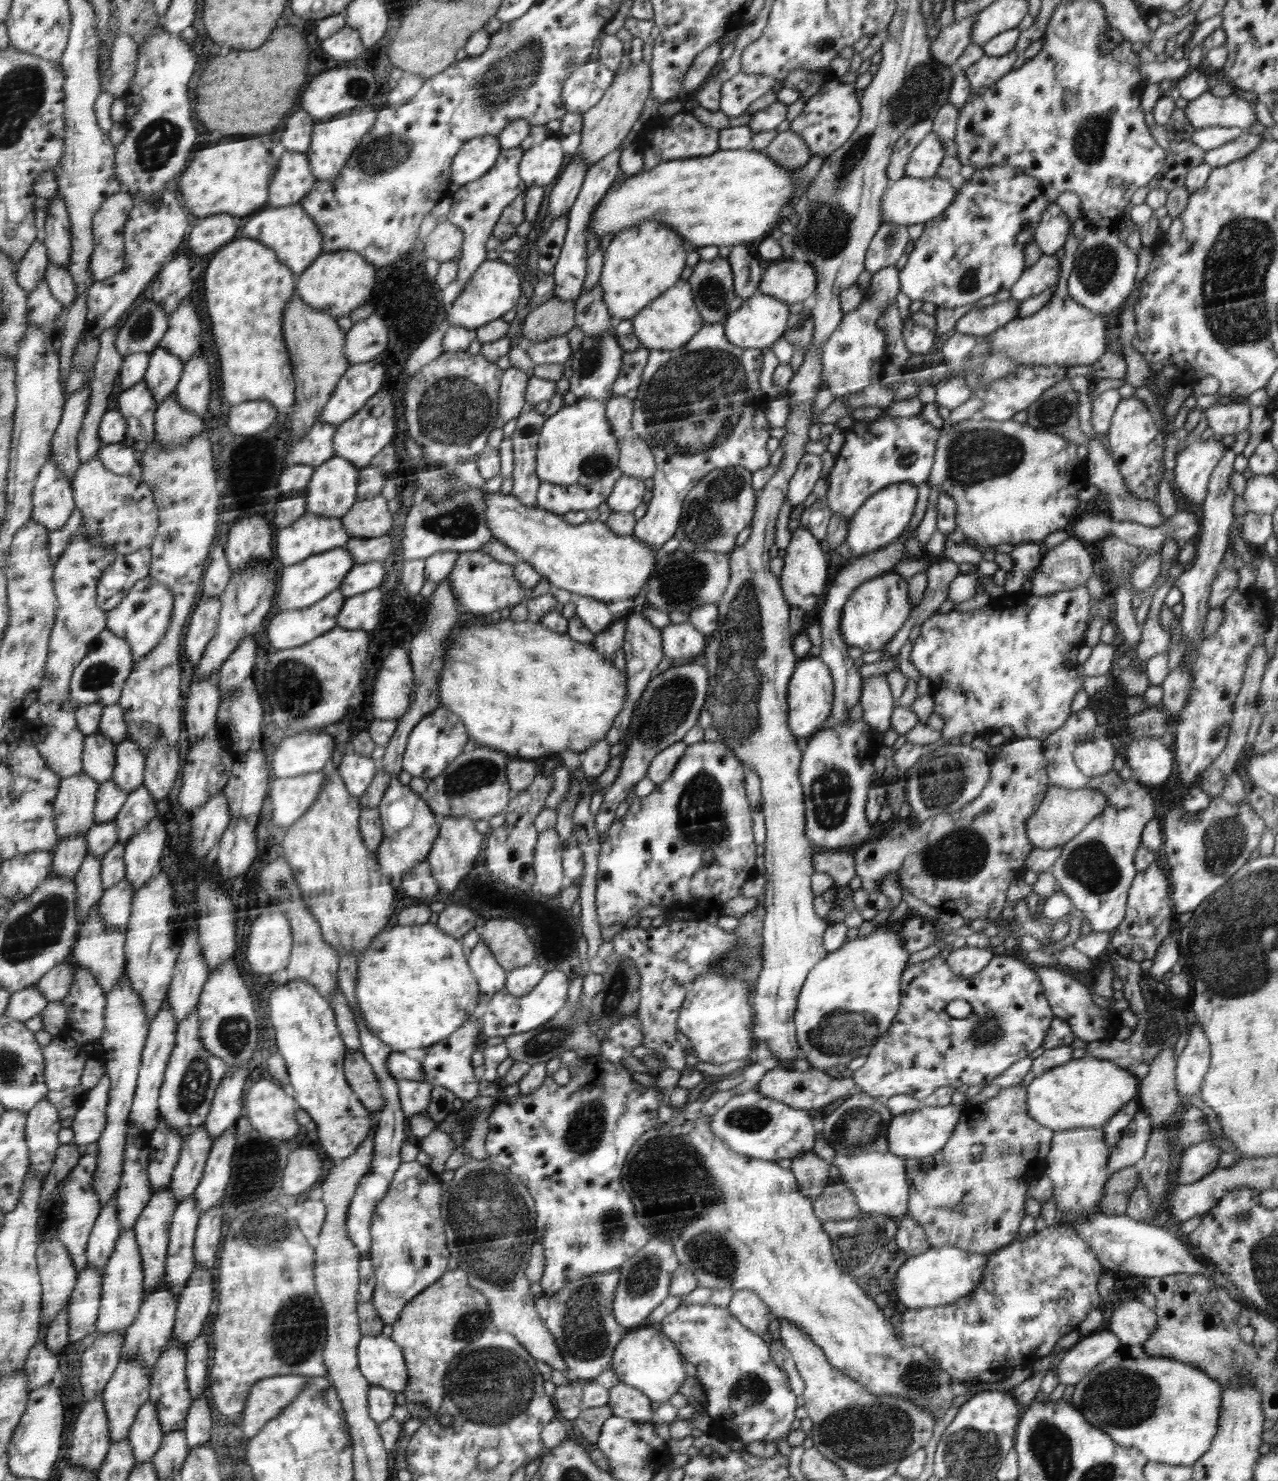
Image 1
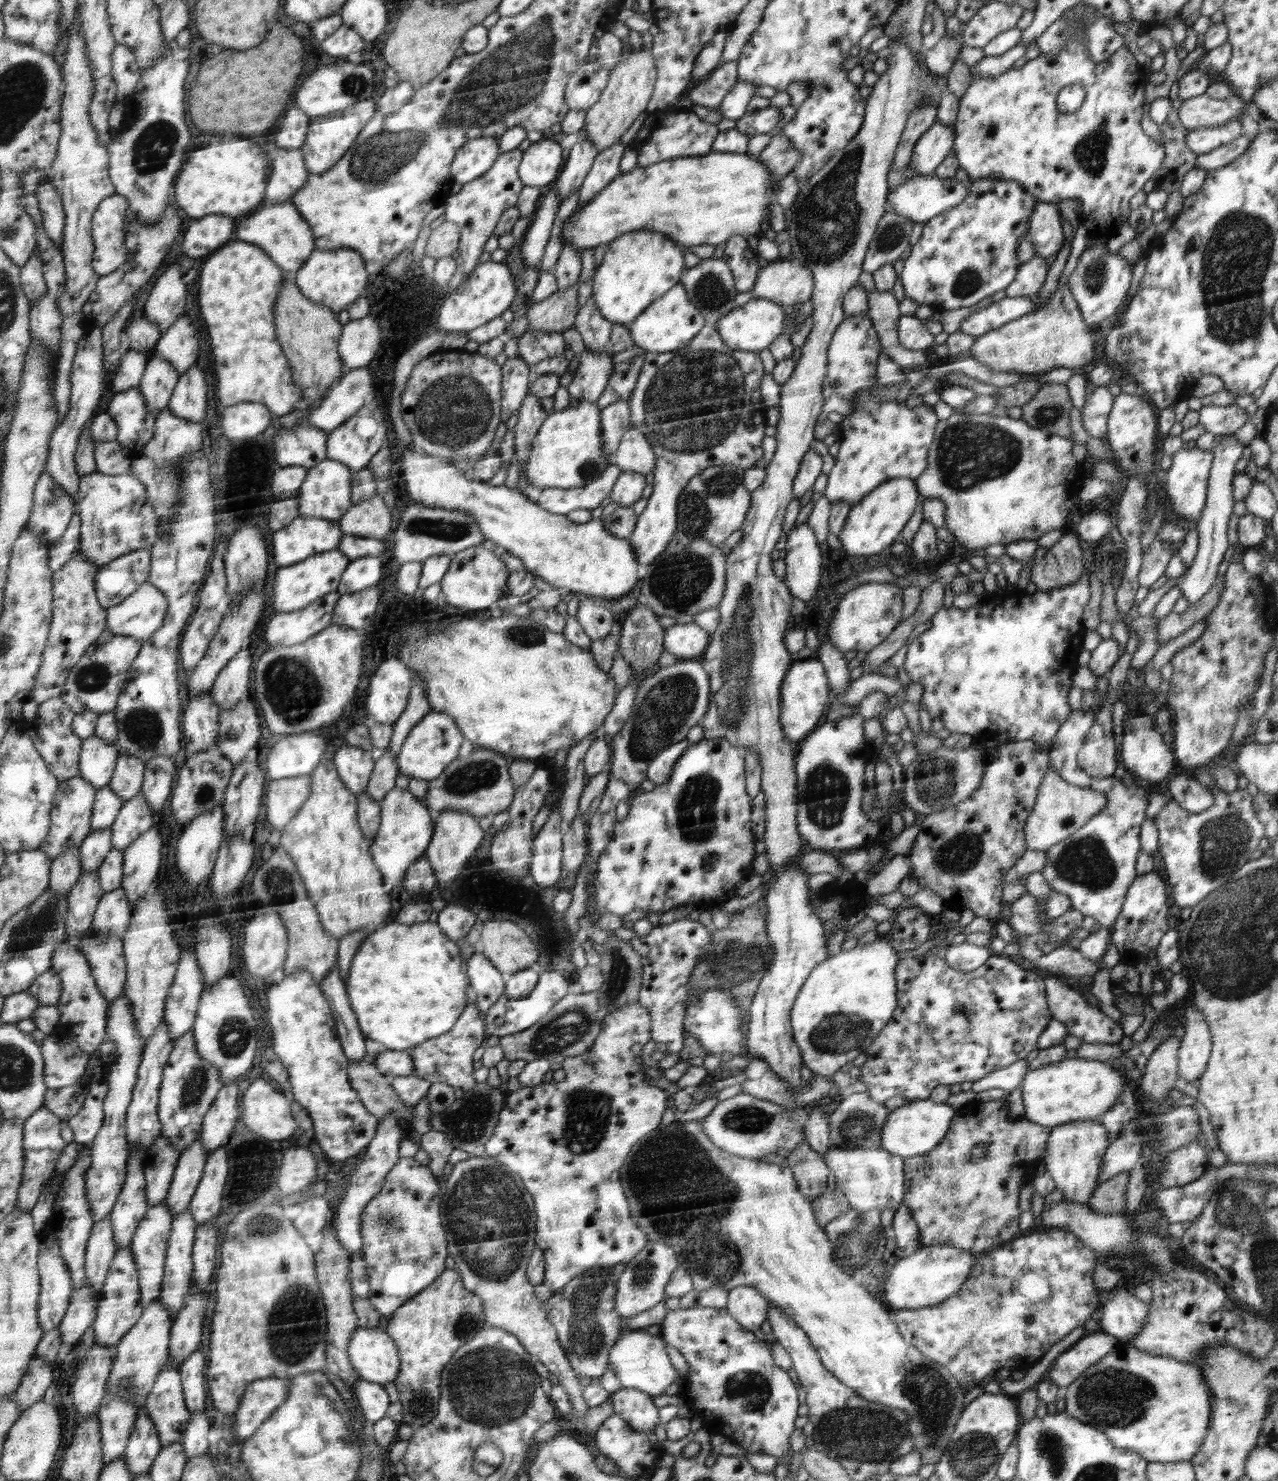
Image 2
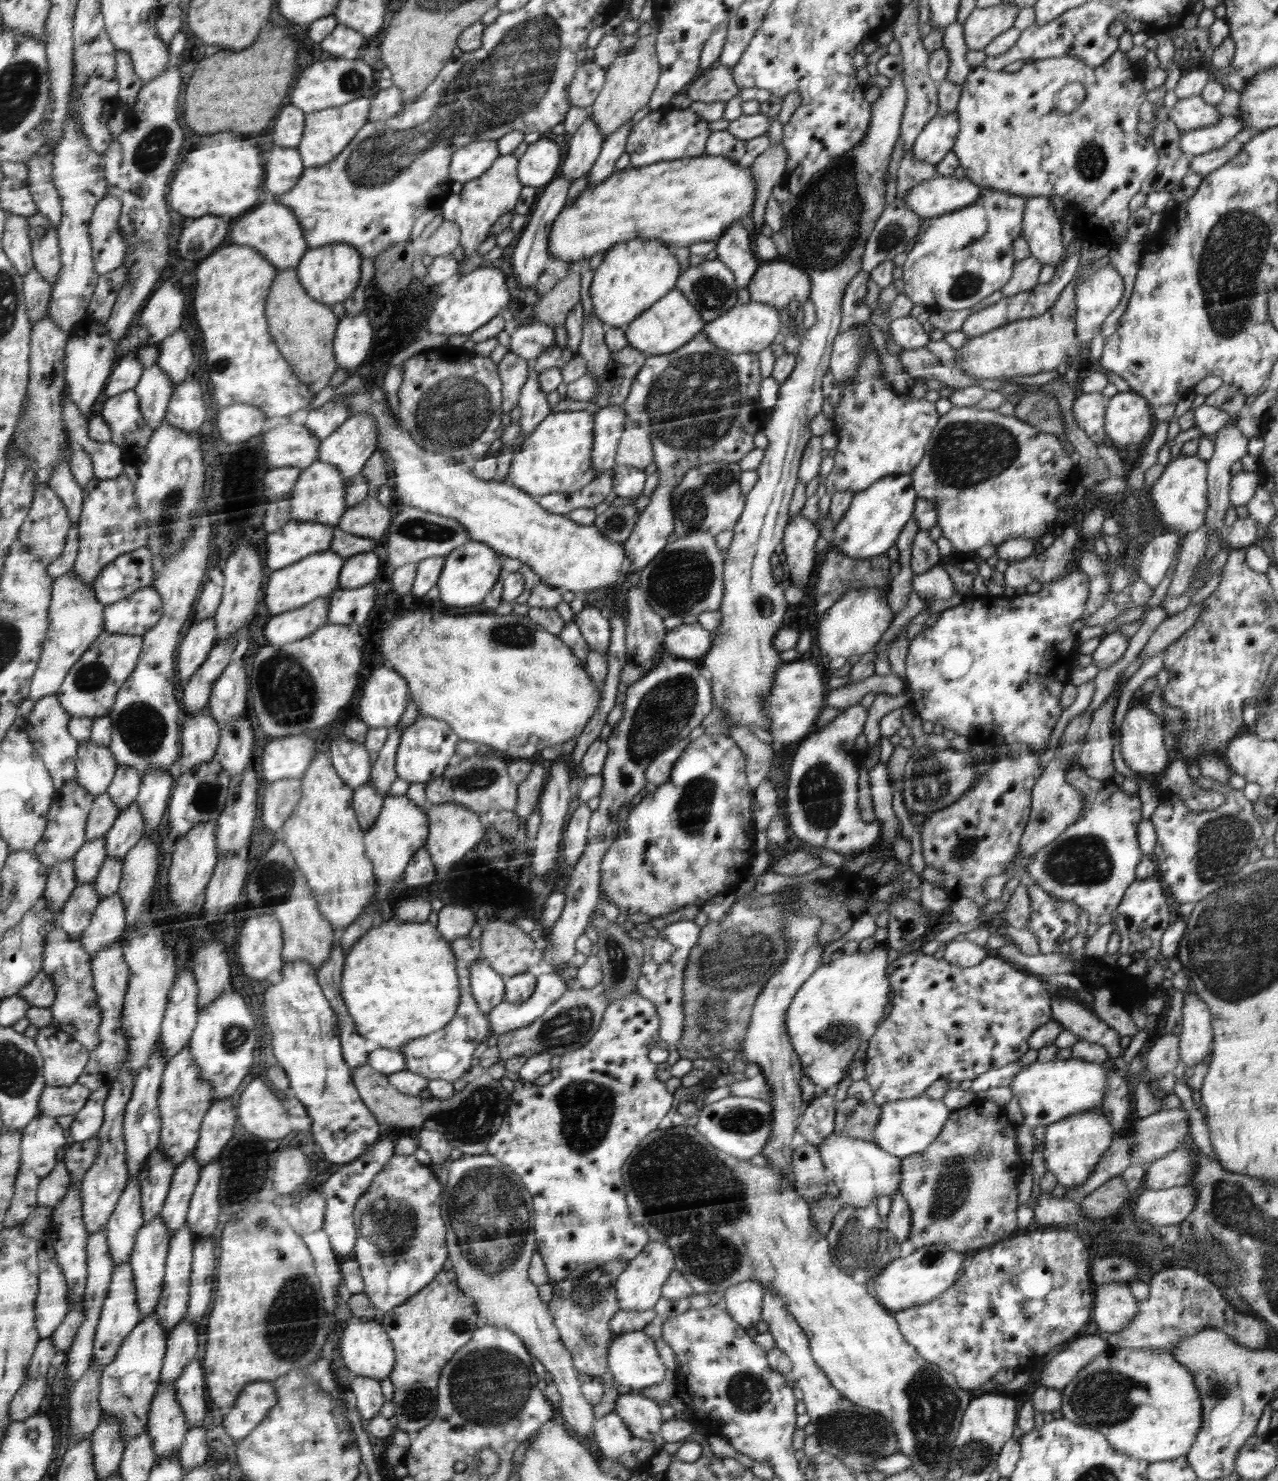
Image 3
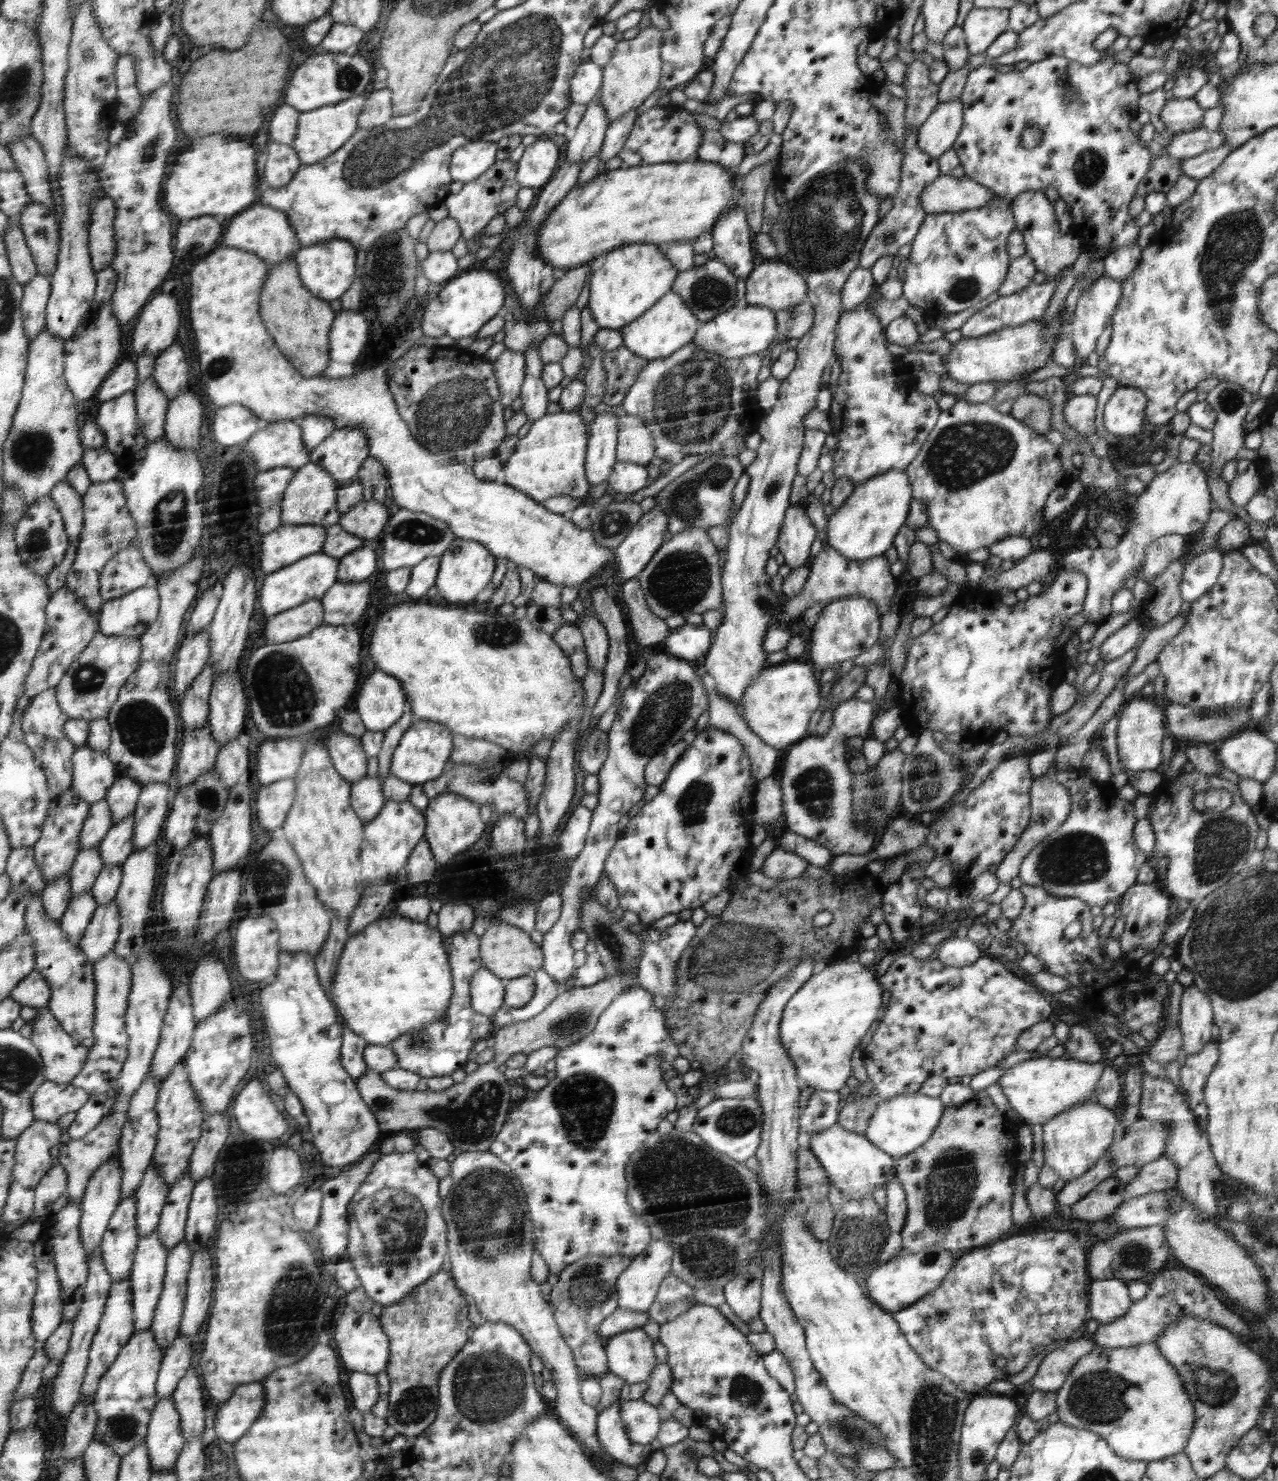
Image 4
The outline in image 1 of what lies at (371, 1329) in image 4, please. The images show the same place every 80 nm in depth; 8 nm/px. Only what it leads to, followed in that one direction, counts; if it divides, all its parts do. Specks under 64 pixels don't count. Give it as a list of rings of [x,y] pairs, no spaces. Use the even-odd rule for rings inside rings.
[[[382,1333],[378,1336],[363,1336],[358,1346],[361,1374],[369,1381],[382,1388],[403,1392],[408,1388],[409,1366],[405,1362],[403,1347],[398,1346],[390,1338],[386,1338]]]

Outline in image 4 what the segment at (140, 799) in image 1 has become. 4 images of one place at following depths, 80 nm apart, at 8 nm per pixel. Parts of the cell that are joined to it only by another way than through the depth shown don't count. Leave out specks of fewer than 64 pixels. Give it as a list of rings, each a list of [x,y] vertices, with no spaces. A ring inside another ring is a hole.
[[[134,814],[112,825],[106,837],[99,843],[104,867],[119,866],[134,852]]]

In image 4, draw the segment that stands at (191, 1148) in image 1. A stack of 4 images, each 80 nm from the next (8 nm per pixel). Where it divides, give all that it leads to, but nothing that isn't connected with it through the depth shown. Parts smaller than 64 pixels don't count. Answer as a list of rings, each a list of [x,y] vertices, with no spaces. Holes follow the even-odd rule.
[[[187,1169],[181,1180],[169,1188],[168,1200],[161,1212],[161,1224],[157,1226],[158,1238],[161,1238],[168,1251],[183,1240],[188,1205],[195,1184],[196,1182],[189,1177],[189,1169]]]

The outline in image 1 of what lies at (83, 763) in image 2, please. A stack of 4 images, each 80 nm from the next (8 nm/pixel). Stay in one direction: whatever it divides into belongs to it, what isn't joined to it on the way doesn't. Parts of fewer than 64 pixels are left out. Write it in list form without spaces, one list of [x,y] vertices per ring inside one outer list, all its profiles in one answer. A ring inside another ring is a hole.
[[[98,732],[85,736],[83,772],[96,782],[111,780],[115,767],[117,745]]]

